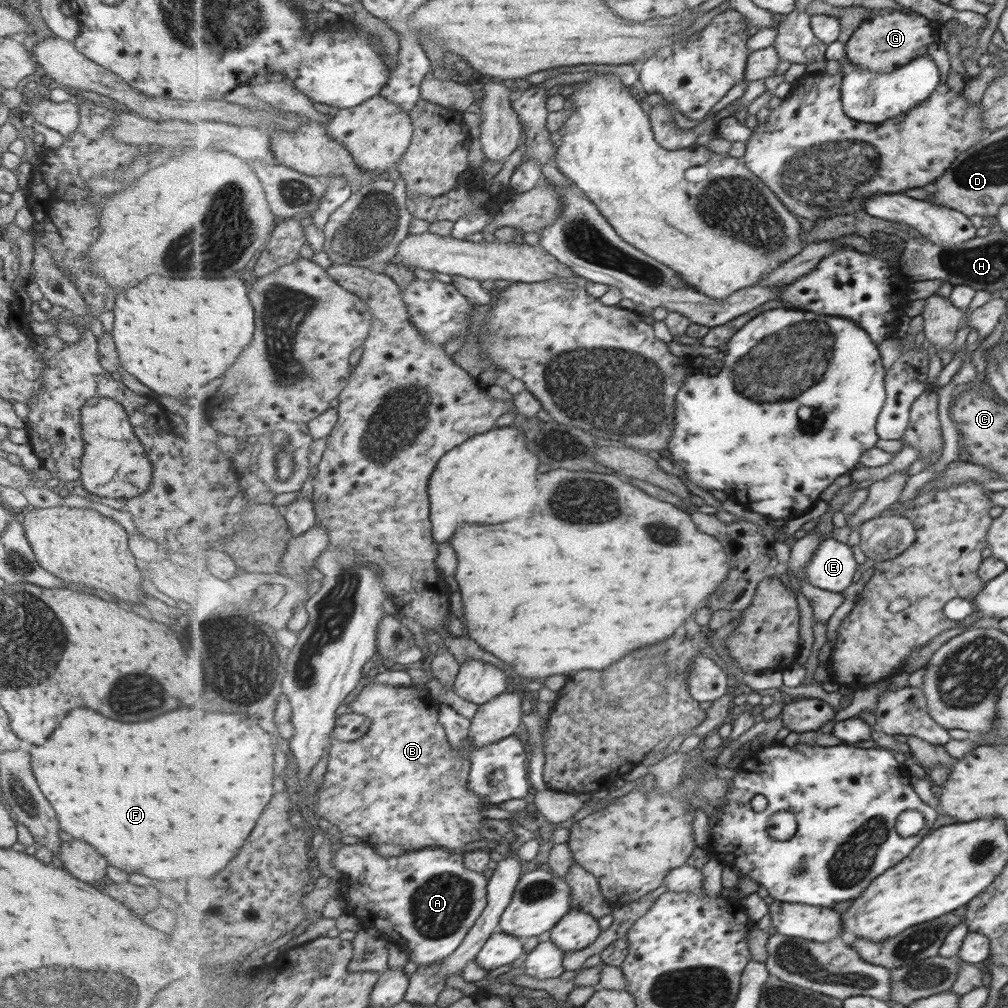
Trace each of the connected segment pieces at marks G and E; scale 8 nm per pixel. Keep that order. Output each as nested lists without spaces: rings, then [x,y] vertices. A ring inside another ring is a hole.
[[[871,10],[870,16],[857,26],[847,42],[846,60],[871,72],[891,72],[918,56],[927,55],[929,48],[933,48],[933,42],[941,45],[936,40],[936,34],[942,25],[939,21],[929,20],[929,17],[915,12]]]
[[[825,539],[806,568],[807,580],[822,590],[841,593],[851,587],[858,568],[851,545]]]

